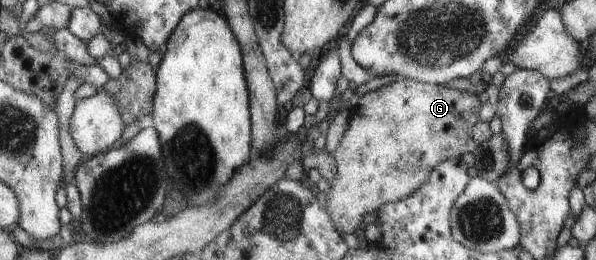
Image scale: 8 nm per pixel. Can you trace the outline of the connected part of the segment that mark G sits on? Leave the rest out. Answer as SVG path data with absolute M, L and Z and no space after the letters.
M397 77L390 84L358 97L349 117L349 125L333 153L336 163L335 177L327 194L320 196L321 202L327 206L326 211L335 229L353 233L361 223L363 213L376 211L380 205L410 196L423 185L427 176L443 160L467 152L473 153L475 141L471 137L471 127L477 121L477 111L479 100L475 93L421 83L411 78Z

